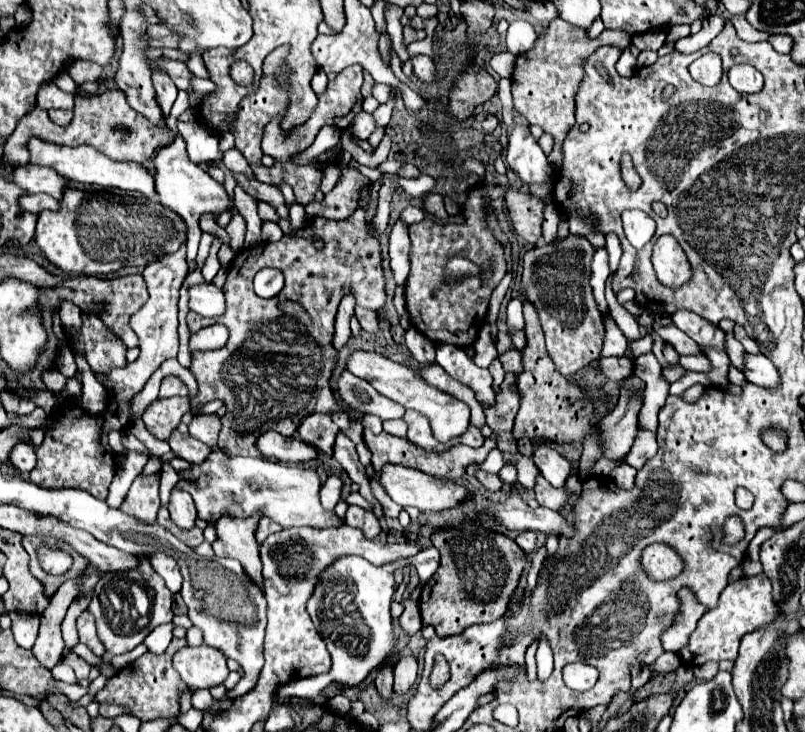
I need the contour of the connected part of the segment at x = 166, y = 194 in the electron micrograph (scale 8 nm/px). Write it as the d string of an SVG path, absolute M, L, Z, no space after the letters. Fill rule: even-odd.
M178 90L177 98L172 106L170 115L166 119L167 126L176 134L176 141L170 147L164 147L156 153L154 157L154 187L156 187L156 195L158 201L168 207L170 211L178 213L184 223L190 227L190 239L186 241L188 247L188 261L196 261L196 253L198 253L198 243L200 243L200 215L202 213L224 213L228 211L228 193L224 189L224 185L220 185L218 181L214 181L202 167L194 165L188 159L186 153L186 143L177 129L178 116L190 107L188 94L183 90Z

